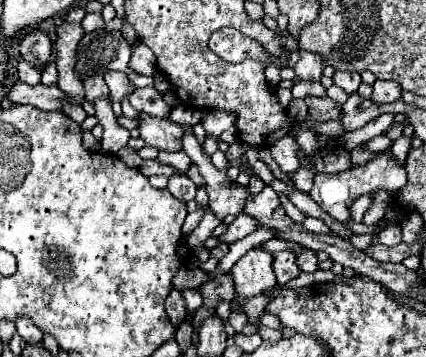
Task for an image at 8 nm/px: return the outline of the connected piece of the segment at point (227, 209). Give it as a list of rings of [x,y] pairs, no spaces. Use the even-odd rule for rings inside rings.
[[[184,132],[184,148],[182,150],[198,164],[198,170],[206,180],[206,188],[208,188],[208,196],[210,196],[210,210],[220,220],[228,214],[234,214],[234,216],[240,214],[244,210],[248,198],[252,196],[250,188],[228,180],[224,170],[214,168],[210,158],[204,156],[202,146],[198,144],[194,134]]]

